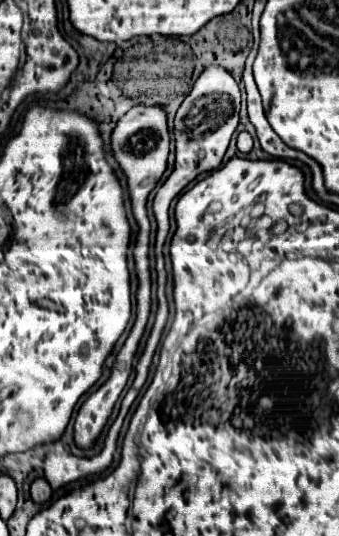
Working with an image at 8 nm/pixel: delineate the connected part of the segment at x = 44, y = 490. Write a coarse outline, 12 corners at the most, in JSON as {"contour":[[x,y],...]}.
{"contour":[[44,477],[34,479],[30,491],[34,503],[44,503],[52,487]]}

